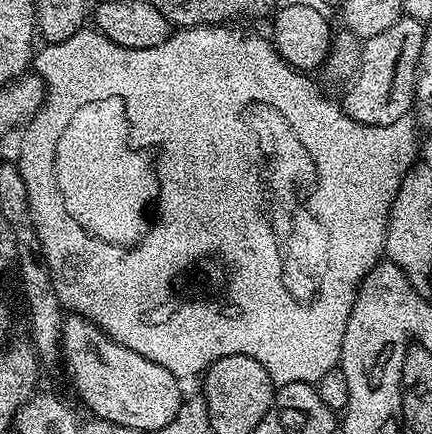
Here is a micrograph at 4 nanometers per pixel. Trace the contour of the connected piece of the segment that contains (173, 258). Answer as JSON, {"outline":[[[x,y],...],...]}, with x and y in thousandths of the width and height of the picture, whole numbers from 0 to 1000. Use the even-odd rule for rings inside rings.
{"outline":[[[507,55],[507,58],[500,58],[500,60],[433,60],[433,62],[428,62],[428,65],[412,65],[412,67],[405,67],[405,69],[403,69],[403,71],[400,71],[400,76],[396,76],[396,81],[394,81],[394,88],[391,88],[391,90],[389,90],[389,92],[380,92],[380,101],[361,101],[361,111],[287,111],[287,108],[285,108],[285,106],[280,106],[280,104],[278,104],[278,101],[269,101],[269,99],[266,99],[266,97],[262,97],[262,92],[257,92],[257,88],[255,88],[255,85],[250,85],[250,83],[248,83],[248,81],[245,81],[245,78],[234,78],[234,76],[231,76],[231,74],[229,74],[229,69],[225,69],[225,65],[194,65],[194,67],[190,67],[190,69],[188,69],[188,71],[185,71],[185,74],[176,74],[176,83],[157,83],[157,92],[148,92],[148,94],[146,94],[146,97],[118,97],[118,99],[113,99],[113,101],[106,101],[106,104],[100,104],[100,106],[97,106],[97,108],[95,108],[95,111],[97,111],[97,113],[100,113],[100,115],[95,115],[95,113],[90,113],[90,115],[88,115],[88,118],[86,118],[86,122],[81,122],[81,127],[79,127],[79,131],[76,131],[76,136],[74,136],[74,161],[76,161],[76,168],[81,168],[81,171],[86,171],[86,173],[88,173],[88,177],[90,177],[90,180],[95,180],[95,182],[97,182],[97,191],[100,191],[100,194],[102,194],[102,196],[104,196],[104,198],[106,198],[106,212],[109,212],[109,219],[116,219],[116,221],[123,221],[123,226],[125,226],[125,217],[134,217],[134,219],[130,219],[130,221],[127,221],[127,226],[125,226],[125,235],[123,235],[123,226],[120,226],[120,230],[116,230],[116,233],[109,233],[109,235],[106,235],[106,237],[104,237],[104,244],[102,244],[102,249],[100,249],[100,251],[95,251],[95,253],[88,253],[88,256],[86,256],[86,258],[83,258],[83,260],[81,260],[81,263],[79,263],[79,270],[76,270],[76,274],[74,274],[74,276],[72,276],[72,279],[67,279],[67,281],[63,281],[63,283],[58,283],[58,290],[56,290],[56,297],[53,297],[53,300],[51,300],[51,302],[49,302],[49,309],[51,309],[51,306],[53,306],[53,309],[51,309],[51,329],[46,329],[46,332],[44,332],[44,336],[42,336],[42,364],[37,364],[37,380],[39,380],[39,385],[42,385],[42,392],[44,392],[44,396],[46,396],[46,406],[51,406],[51,408],[53,408],[53,415],[56,415],[56,424],[60,424],[60,426],[63,426],[63,459],[65,459],[65,463],[67,463],[67,465],[69,465],[69,479],[72,479],[72,498],[74,498],[74,500],[76,500],[76,502],[79,502],[79,521],[81,521],[81,525],[83,525],[83,530],[86,530],[86,535],[88,535],[88,544],[90,544],[90,558],[93,558],[93,562],[95,562],[95,565],[97,565],[97,601],[100,601],[100,604],[104,604],[104,606],[106,606],[106,613],[109,613],[109,618],[111,618],[111,620],[113,620],[113,622],[116,622],[116,638],[118,638],[118,641],[120,641],[120,643],[123,643],[123,654],[125,654],[125,668],[127,668],[127,677],[130,677],[130,682],[132,682],[132,684],[134,684],[134,687],[137,687],[137,691],[139,691],[139,696],[141,696],[141,703],[144,703],[144,705],[146,705],[146,707],[150,707],[150,712],[153,712],[153,714],[155,714],[155,717],[160,717],[160,714],[157,714],[157,712],[162,712],[162,717],[160,717],[160,721],[162,721],[162,724],[164,724],[164,726],[171,726],[171,728],[178,728],[178,730],[185,730],[185,733],[204,733],[204,735],[208,735],[208,740],[211,740],[211,742],[220,742],[220,744],[222,744],[222,749],[225,749],[225,751],[229,751],[229,753],[231,753],[231,756],[234,756],[234,758],[236,758],[236,763],[238,763],[238,765],[241,765],[241,767],[243,767],[243,770],[248,770],[248,772],[250,772],[250,774],[252,774],[252,776],[255,776],[255,781],[259,781],[259,783],[262,783],[262,788],[275,788],[275,793],[280,793],[280,795],[282,795],[282,797],[285,797],[285,800],[287,800],[287,802],[306,802],[306,811],[324,811],[324,820],[333,820],[333,823],[336,823],[336,825],[340,825],[340,827],[343,827],[343,829],[352,829],[352,832],[354,832],[354,834],[359,834],[359,836],[361,836],[361,839],[370,839],[370,848],[389,848],[389,857],[398,857],[398,859],[400,859],[400,862],[403,862],[403,869],[405,869],[405,871],[410,871],[410,873],[414,873],[414,876],[421,876],[421,873],[428,873],[428,871],[426,871],[426,866],[428,866],[428,862],[458,862],[458,864],[465,864],[465,862],[468,862],[468,859],[470,859],[470,857],[475,857],[475,855],[477,855],[477,853],[479,853],[479,848],[484,848],[484,846],[486,846],[486,843],[488,843],[488,839],[493,839],[493,834],[498,834],[498,832],[500,832],[500,829],[509,829],[509,827],[512,827],[512,825],[516,825],[516,823],[519,823],[519,820],[546,820],[546,818],[549,818],[549,816],[563,816],[563,818],[565,818],[565,820],[583,820],[583,829],[593,829],[593,832],[595,832],[595,834],[600,834],[600,836],[602,836],[602,839],[611,839],[611,848],[613,848],[613,850],[616,850],[616,855],[618,855],[618,857],[620,857],[620,866],[623,866],[623,869],[625,869],[625,871],[627,871],[627,873],[630,873],[630,878],[632,878],[632,880],[637,880],[637,885],[641,885],[641,887],[644,887],[644,889],[657,889],[657,887],[667,887],[667,885],[676,885],[676,882],[678,882],[678,880],[713,880],[713,882],[720,882],[720,885],[734,885],[734,880],[738,880],[738,878],[741,878],[741,873],[743,873],[743,871],[745,871],[745,869],[748,869],[748,866],[750,866],[750,862],[752,862],[752,859],[755,859],[755,857],[759,857],[759,855],[762,855],[762,853],[764,853],[764,850],[769,850],[769,848],[773,848],[773,846],[780,846],[780,843],[782,843],[782,841],[785,841],[785,836],[789,836],[789,829],[792,829],[792,786],[794,786],[794,783],[796,783],[796,765],[799,765],[799,763],[801,763],[801,758],[803,758],[803,756],[806,756],[806,728],[808,728],[808,726],[810,726],[810,721],[813,721],[813,719],[815,719],[815,710],[817,710],[817,707],[819,707],[819,694],[822,694],[822,691],[824,691],[824,682],[826,682],[826,680],[829,680],[829,657],[833,657],[833,654],[836,654],[836,650],[838,650],[838,641],[840,641],[840,636],[843,636],[843,634],[845,634],[845,631],[847,631],[847,629],[852,629],[852,624],[856,624],[856,620],[859,620],[859,618],[863,618],[863,615],[866,615],[866,613],[868,613],[868,611],[870,611],[870,606],[873,606],[873,604],[877,604],[877,601],[880,601],[880,597],[882,597],[882,594],[884,594],[884,592],[887,592],[887,585],[889,585],[889,578],[891,578],[891,574],[894,574],[894,528],[896,528],[896,525],[898,525],[898,507],[900,507],[900,505],[903,505],[903,482],[905,482],[905,479],[907,479],[907,470],[910,470],[910,468],[912,468],[912,463],[914,463],[914,461],[917,461],[917,442],[919,442],[919,440],[921,440],[921,435],[924,435],[924,433],[926,433],[926,424],[928,424],[928,422],[931,422],[931,417],[933,417],[933,415],[935,415],[935,406],[938,406],[938,403],[940,403],[940,399],[942,399],[942,396],[947,396],[947,392],[949,392],[949,387],[951,387],[951,382],[956,382],[956,380],[961,380],[961,373],[963,373],[963,366],[961,366],[961,364],[958,364],[958,362],[956,362],[956,359],[954,359],[954,357],[949,357],[949,318],[940,318],[940,327],[931,327],[931,318],[921,318],[921,288],[917,288],[917,283],[912,283],[912,281],[910,281],[910,283],[907,283],[907,286],[903,286],[903,300],[894,300],[894,297],[889,297],[889,293],[887,293],[887,290],[845,290],[845,295],[840,295],[840,300],[819,300],[819,290],[810,290],[810,270],[806,270],[806,267],[803,267],[803,265],[801,265],[801,256],[799,256],[799,251],[794,251],[794,247],[792,247],[792,244],[789,244],[789,242],[785,242],[785,237],[782,237],[782,244],[780,244],[780,240],[778,240],[778,237],[773,237],[773,235],[771,235],[771,230],[769,230],[769,228],[764,228],[764,226],[752,226],[752,221],[750,221],[750,219],[745,219],[745,217],[743,217],[743,212],[741,212],[741,210],[736,210],[736,198],[734,198],[734,194],[731,194],[731,191],[727,191],[727,189],[725,189],[725,184],[722,184],[722,182],[718,182],[718,175],[711,175],[711,173],[708,173],[708,171],[706,171],[706,168],[699,168],[699,166],[685,166],[685,161],[683,161],[683,159],[681,159],[681,157],[678,157],[678,154],[674,154],[674,152],[671,152],[671,150],[669,150],[669,145],[664,145],[664,143],[660,143],[660,141],[655,141],[655,134],[653,134],[653,131],[650,131],[650,127],[646,127],[646,124],[644,124],[644,120],[641,120],[641,115],[637,115],[637,108],[634,108],[634,99],[632,99],[632,97],[630,97],[630,94],[627,94],[627,90],[625,90],[625,88],[623,88],[623,85],[616,85],[616,83],[611,83],[611,88],[595,88],[595,83],[593,83],[593,81],[588,81],[588,78],[558,78],[558,74],[556,74],[556,71],[551,71],[551,69],[542,69],[542,67],[551,67],[551,65],[535,65],[535,62],[532,62],[532,60],[530,60],[530,58],[523,58],[523,55]],[[162,235],[164,235],[164,240],[167,240],[167,242],[171,242],[171,244],[174,244],[174,253],[171,253],[171,256],[167,256],[167,258],[164,258],[164,263],[162,263]],[[86,288],[88,288],[88,290],[144,290],[144,302],[139,302],[139,304],[137,304],[137,309],[134,309],[134,329],[130,329],[130,332],[127,332],[127,336],[125,336],[125,366],[120,366],[120,369],[118,369],[118,373],[116,373],[116,392],[118,392],[118,396],[120,396],[120,399],[125,399],[125,401],[134,401],[134,410],[116,410],[116,412],[111,412],[111,415],[109,415],[109,419],[106,419],[106,429],[109,429],[109,433],[111,433],[111,435],[116,435],[116,440],[111,440],[111,442],[109,442],[109,447],[88,447],[88,290],[86,290]],[[894,327],[903,327],[903,346],[875,346],[875,336],[894,336]],[[639,364],[676,364],[676,369],[713,369],[713,373],[718,373],[718,378],[727,378],[727,382],[722,382],[722,401],[718,401],[718,410],[713,410],[713,456],[708,456],[708,461],[685,461],[685,475],[690,475],[690,521],[685,521],[685,525],[653,525],[653,521],[648,521],[648,516],[639,516],[639,512],[634,512],[634,516],[630,516],[630,525],[625,525],[625,521],[620,521],[620,516],[616,516],[616,514],[613,514],[613,512],[606,512],[606,507],[604,507],[604,502],[595,502],[595,495],[593,495],[593,488],[586,488],[586,486],[583,486],[583,475],[581,475],[581,465],[583,465],[583,459],[586,459],[586,449],[588,449],[588,438],[593,438],[593,433],[597,433],[597,429],[602,429],[602,419],[606,419],[606,415],[611,415],[611,406],[606,406],[606,401],[611,401],[611,396],[616,396],[616,392],[620,392],[620,387],[625,387],[625,378],[630,378],[630,373],[634,373],[634,369],[639,369]]]}

